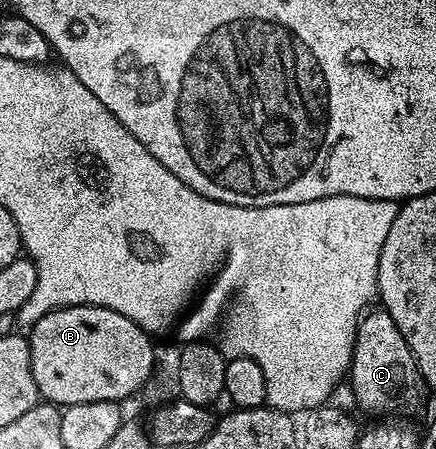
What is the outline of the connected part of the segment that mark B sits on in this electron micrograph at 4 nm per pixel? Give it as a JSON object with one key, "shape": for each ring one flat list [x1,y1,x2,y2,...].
{"shape":[[62,307,45,313,29,329,33,381,37,381,40,396,60,408,85,405,93,401,119,403,130,395,138,396,153,373,156,344,148,332,141,330,129,317,113,313,104,307]]}

